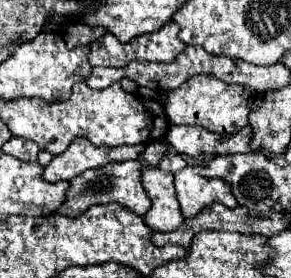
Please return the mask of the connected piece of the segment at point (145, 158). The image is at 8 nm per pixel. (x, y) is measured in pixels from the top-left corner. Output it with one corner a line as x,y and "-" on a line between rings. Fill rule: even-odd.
156,141
156,143
148,143
146,151
140,153
140,159
134,161
124,161
124,163
110,163
106,167
100,169
90,169
84,171
82,175
74,177
70,181
70,189
66,193
66,201
64,207
58,209
58,213
62,215
80,215
84,213
90,205
98,205
98,203
120,203
124,207
128,207
130,211
134,211
136,215
144,215
150,207
150,199
148,193
144,191
144,185
140,183
140,175
144,171
144,167
158,167
160,159
168,153
168,143
166,141

